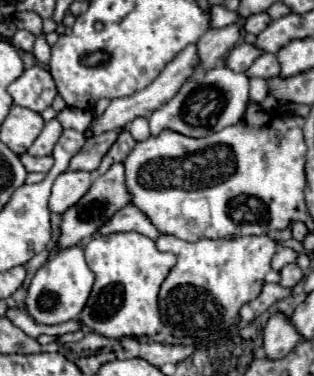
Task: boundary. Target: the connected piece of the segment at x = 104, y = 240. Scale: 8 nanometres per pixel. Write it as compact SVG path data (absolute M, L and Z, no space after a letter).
M112 233L92 237L84 245L88 267L96 273L90 297L80 313L80 323L110 339L152 337L162 329L158 291L176 265L174 253L160 253L152 239L140 233Z

